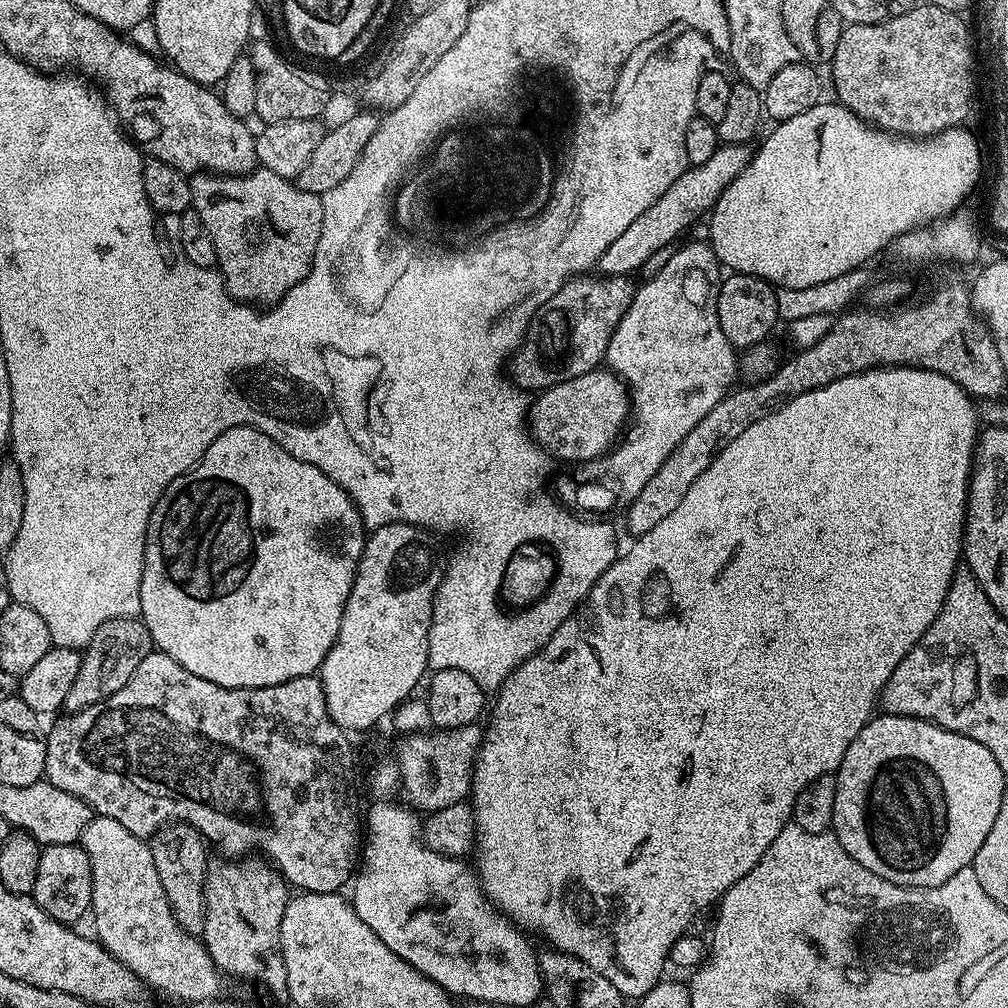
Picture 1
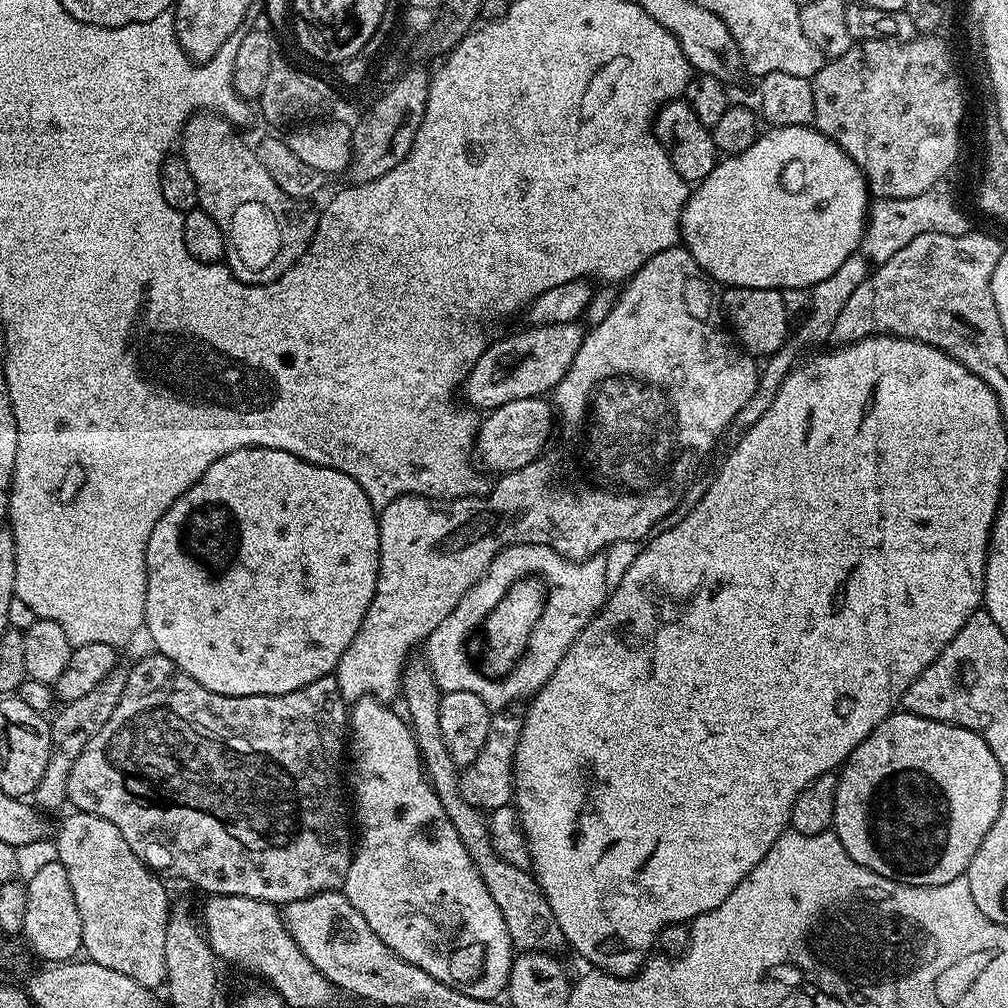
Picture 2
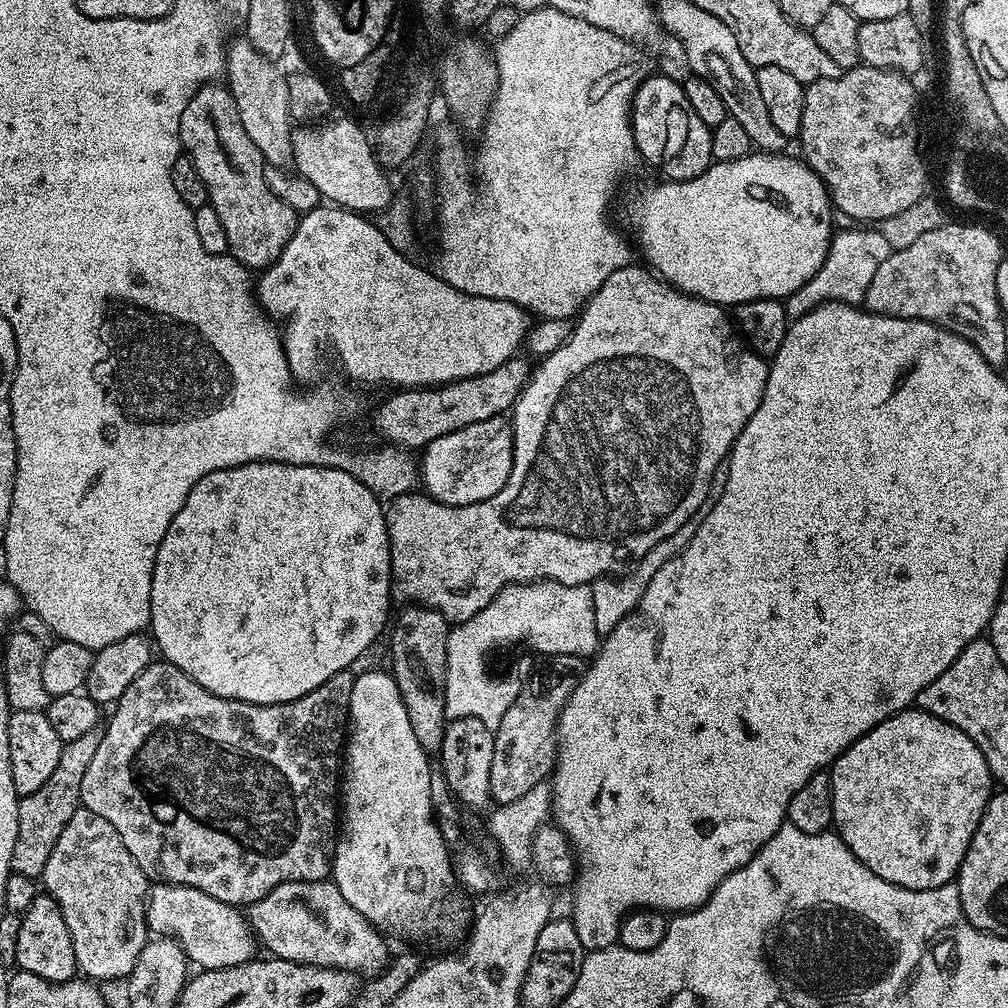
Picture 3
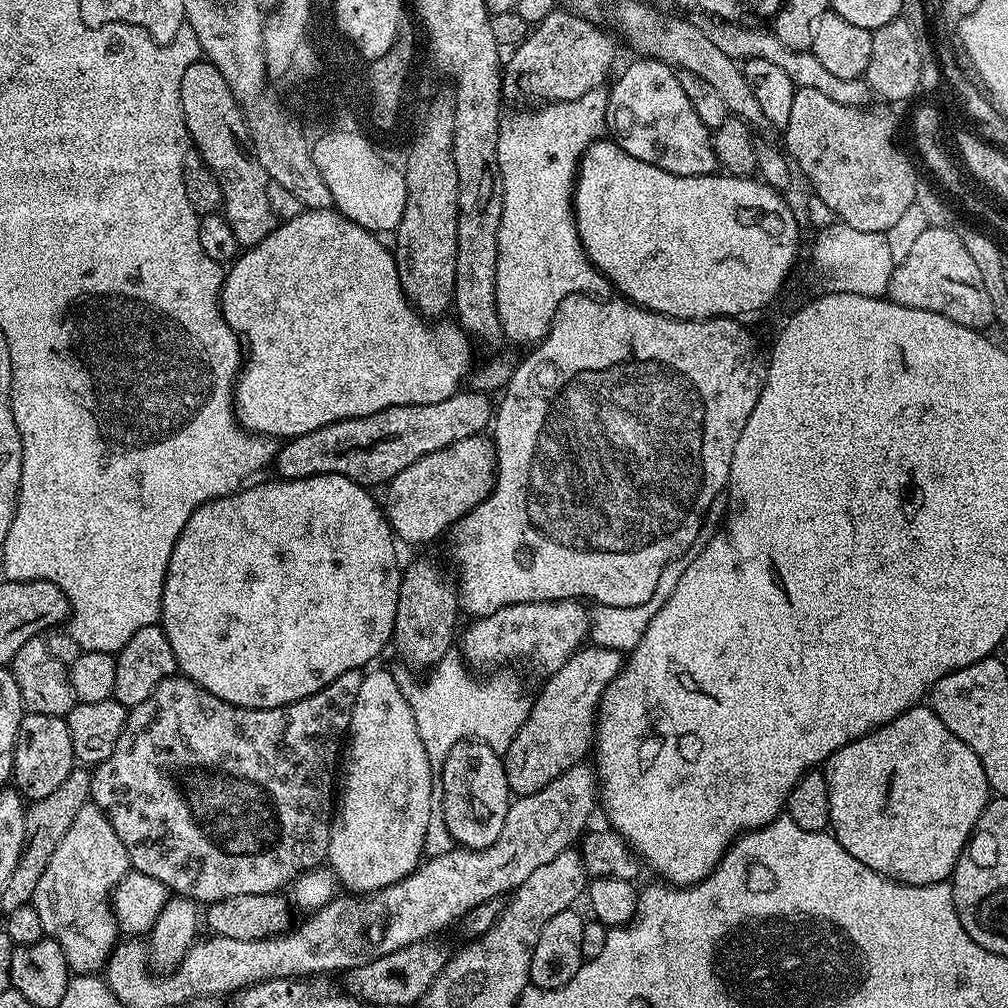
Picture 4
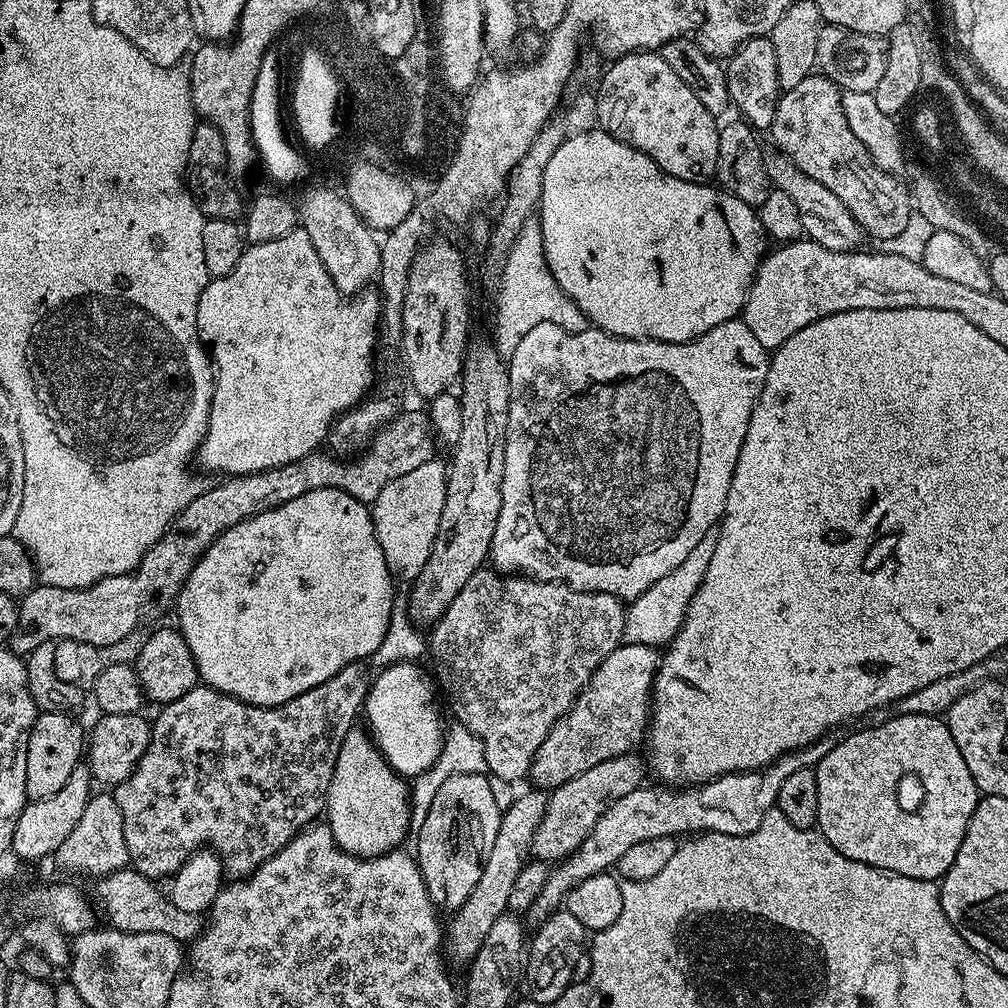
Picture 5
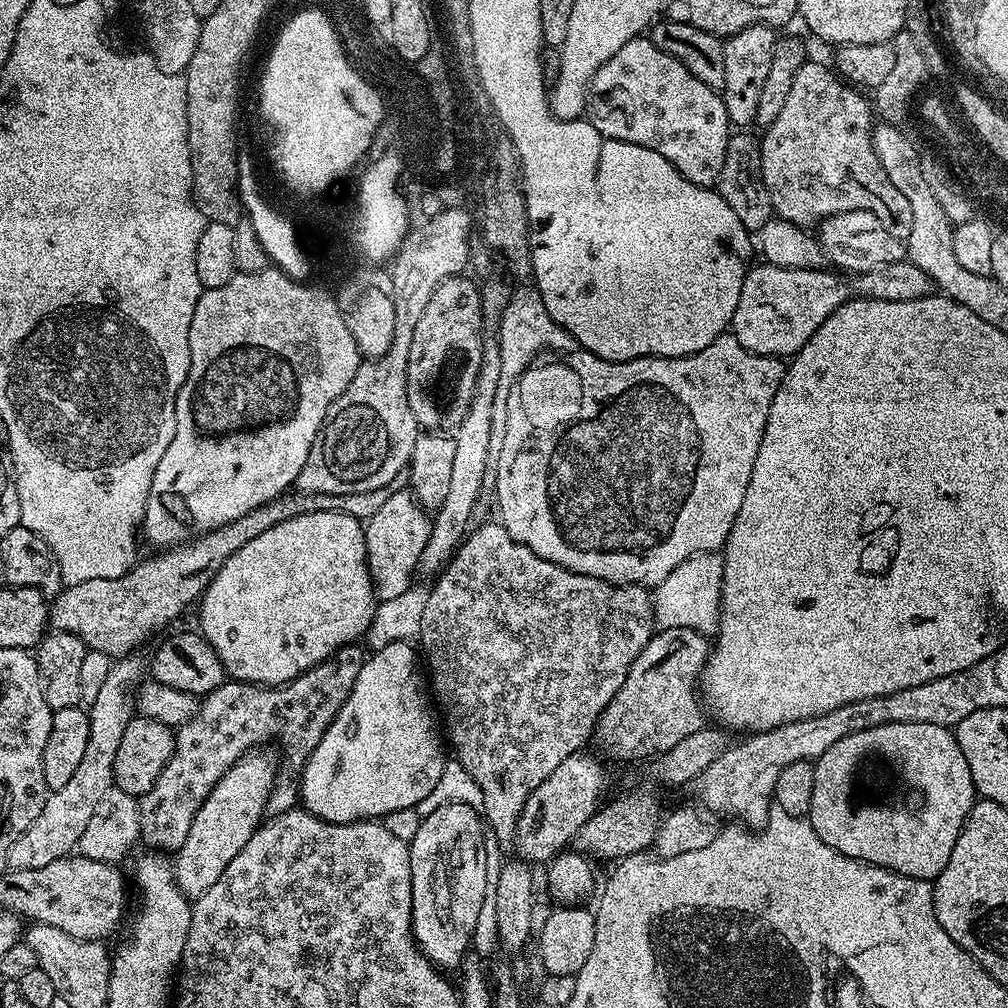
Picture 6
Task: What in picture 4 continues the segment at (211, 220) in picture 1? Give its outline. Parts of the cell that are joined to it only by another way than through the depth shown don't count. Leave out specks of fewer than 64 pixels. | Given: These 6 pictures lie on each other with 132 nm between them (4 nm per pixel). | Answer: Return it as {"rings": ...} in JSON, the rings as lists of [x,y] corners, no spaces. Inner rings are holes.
{"rings":[[[201,58],[188,67],[186,74],[182,74],[180,97],[188,139],[222,186],[222,214],[230,222],[234,238],[238,238],[241,246],[262,242],[278,227],[278,217],[270,206],[268,175],[252,151],[248,121],[244,119],[244,112],[230,86],[226,86],[226,78],[222,78],[220,71],[209,64],[207,59]]]}

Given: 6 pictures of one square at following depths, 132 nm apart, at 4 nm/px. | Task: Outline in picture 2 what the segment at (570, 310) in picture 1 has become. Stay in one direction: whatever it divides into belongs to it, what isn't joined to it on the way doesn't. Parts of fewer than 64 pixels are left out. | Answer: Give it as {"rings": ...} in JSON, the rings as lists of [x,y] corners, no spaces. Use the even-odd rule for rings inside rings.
{"rings":[[[579,323],[575,324],[545,324],[543,326],[525,327],[525,332],[516,332],[513,336],[508,336],[505,340],[489,343],[484,352],[474,362],[470,374],[464,379],[462,385],[462,396],[465,396],[467,403],[473,409],[491,410],[502,406],[506,402],[514,402],[518,398],[543,397],[551,393],[556,385],[562,382],[562,378],[570,370],[578,350],[582,346],[586,332],[580,329]]]}

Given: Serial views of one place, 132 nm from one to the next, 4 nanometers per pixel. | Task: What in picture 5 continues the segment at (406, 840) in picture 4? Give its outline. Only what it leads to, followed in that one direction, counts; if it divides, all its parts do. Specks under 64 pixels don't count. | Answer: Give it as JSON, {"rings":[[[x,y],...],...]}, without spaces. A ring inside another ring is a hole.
{"rings":[[[360,726],[352,727],[340,747],[328,791],[326,823],[329,830],[334,834],[334,842],[338,842],[338,846],[342,850],[355,856],[381,856],[399,849],[403,845],[400,843],[403,842],[404,835],[410,832],[412,819],[410,784],[405,777],[390,767],[386,757],[376,747],[375,740],[363,727],[361,728]]]}

